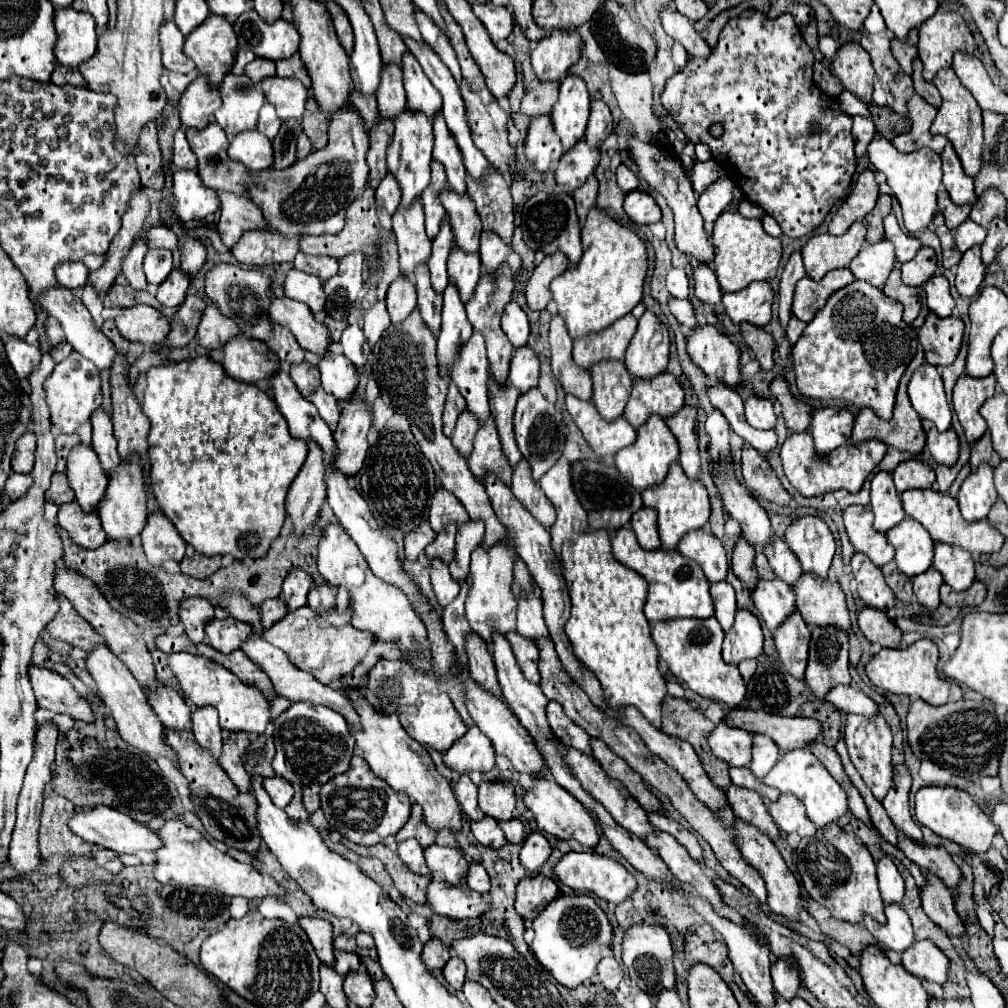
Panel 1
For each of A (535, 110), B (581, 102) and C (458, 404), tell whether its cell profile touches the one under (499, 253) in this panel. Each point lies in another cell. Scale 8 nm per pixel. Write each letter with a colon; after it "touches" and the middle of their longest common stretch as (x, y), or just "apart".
A: apart
B: apart
C: apart

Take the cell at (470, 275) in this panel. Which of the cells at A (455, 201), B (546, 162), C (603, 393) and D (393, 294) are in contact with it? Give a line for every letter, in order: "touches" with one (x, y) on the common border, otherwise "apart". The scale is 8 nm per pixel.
A: touches (465, 253)
B: apart
C: apart
D: apart

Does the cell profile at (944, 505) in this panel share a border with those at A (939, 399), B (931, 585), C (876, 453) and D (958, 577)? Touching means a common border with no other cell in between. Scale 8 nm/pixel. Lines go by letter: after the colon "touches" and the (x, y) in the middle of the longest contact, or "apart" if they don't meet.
A: apart
B: apart
C: apart
D: touches (957, 546)

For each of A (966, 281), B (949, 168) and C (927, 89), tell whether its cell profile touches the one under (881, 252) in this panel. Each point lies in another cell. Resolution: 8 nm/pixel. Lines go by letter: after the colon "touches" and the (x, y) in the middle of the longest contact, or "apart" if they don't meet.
A: apart
B: apart
C: apart

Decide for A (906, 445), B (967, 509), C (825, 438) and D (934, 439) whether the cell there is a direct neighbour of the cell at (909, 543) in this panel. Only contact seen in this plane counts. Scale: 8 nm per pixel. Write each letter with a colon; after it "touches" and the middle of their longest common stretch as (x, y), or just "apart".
A: apart
B: apart
C: apart
D: apart

